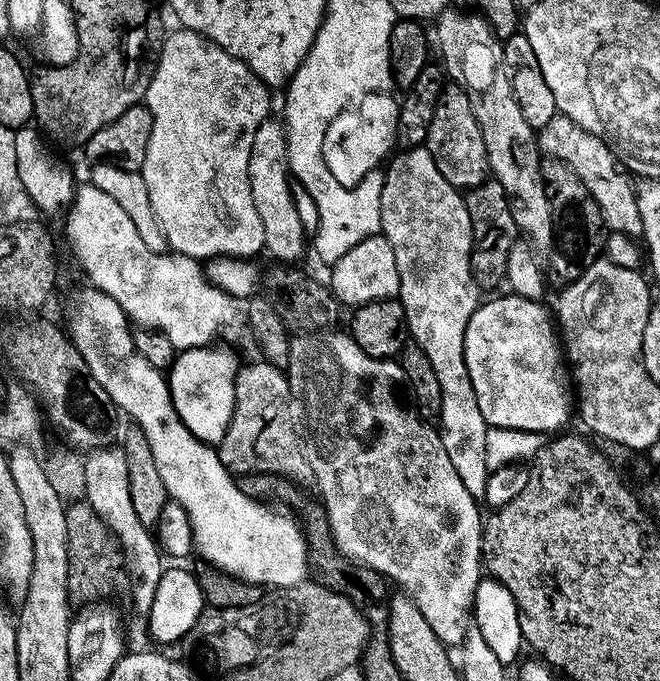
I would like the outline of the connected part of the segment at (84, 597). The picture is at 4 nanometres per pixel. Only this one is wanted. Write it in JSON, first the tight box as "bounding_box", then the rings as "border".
{"bounding_box":[65,499,122,606],"border":[[[82,499],[71,502],[65,507],[67,536],[67,590],[73,603],[80,606],[93,603],[103,597],[102,588],[98,582],[100,574],[108,566],[112,570],[121,569],[122,560],[117,541],[111,537],[108,525],[98,515],[97,511]]]}

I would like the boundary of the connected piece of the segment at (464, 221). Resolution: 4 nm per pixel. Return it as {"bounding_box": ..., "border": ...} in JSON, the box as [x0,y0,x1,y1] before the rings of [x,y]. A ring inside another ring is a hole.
{"bounding_box":[380,146,482,368],"border":[[[426,146],[399,152],[384,170],[380,226],[395,248],[397,266],[404,275],[409,337],[420,344],[432,368],[436,360],[465,358],[467,326],[482,303],[482,290],[472,272],[473,220],[467,199],[438,170]]]}

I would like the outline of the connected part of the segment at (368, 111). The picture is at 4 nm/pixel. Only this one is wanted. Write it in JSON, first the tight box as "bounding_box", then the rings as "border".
{"bounding_box":[322,90,400,185],"border":[[[388,90],[365,92],[351,106],[345,106],[338,114],[338,118],[334,118],[334,122],[330,122],[322,154],[331,174],[342,185],[357,185],[365,174],[375,171],[387,161],[390,153],[397,147],[396,131],[400,105],[397,97],[392,97],[392,94]]]}

